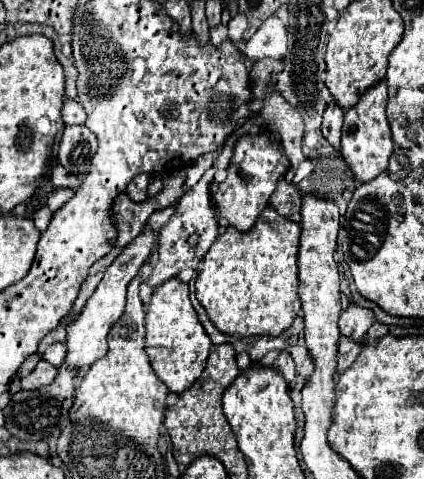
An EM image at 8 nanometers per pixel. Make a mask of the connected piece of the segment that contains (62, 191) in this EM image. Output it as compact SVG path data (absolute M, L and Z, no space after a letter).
M54 188L54 190L50 192L50 196L48 196L46 206L48 206L52 212L56 212L58 208L62 208L62 206L72 198L72 194L74 194L72 188Z

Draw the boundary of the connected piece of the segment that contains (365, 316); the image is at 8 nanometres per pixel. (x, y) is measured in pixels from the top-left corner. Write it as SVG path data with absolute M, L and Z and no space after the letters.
M350 304L342 314L340 314L340 334L360 342L368 328L374 324L374 314L368 308L360 308L356 304Z

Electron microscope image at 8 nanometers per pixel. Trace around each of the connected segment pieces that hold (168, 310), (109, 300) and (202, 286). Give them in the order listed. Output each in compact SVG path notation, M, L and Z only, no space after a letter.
M170 278L154 288L152 302L146 310L146 356L156 376L168 386L170 392L182 394L202 374L206 358L212 350L212 342L196 318L192 302L188 298L188 284L178 278Z
M144 226L144 230L110 264L110 268L106 270L106 274L100 280L98 288L88 298L82 314L66 328L68 330L68 336L66 336L66 346L68 346L66 364L84 370L84 368L92 366L98 358L106 356L106 350L108 350L106 336L108 336L112 324L122 316L122 310L124 310L124 304L126 304L126 288L128 288L130 280L138 274L140 266L150 260L152 252L156 248L158 248L158 232L154 228L150 228L150 226Z
M270 206L262 210L258 222L248 232L238 232L228 226L224 234L216 238L210 250L204 256L204 268L196 278L196 298L204 306L210 322L228 336L246 338L246 336L280 336L286 328L292 326L294 318L300 312L298 298L298 266L296 252L300 240L300 226L286 222Z

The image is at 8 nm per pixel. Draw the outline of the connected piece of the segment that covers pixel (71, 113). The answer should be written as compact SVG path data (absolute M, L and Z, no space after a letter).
M66 100L62 106L62 116L64 116L64 124L84 124L86 122L86 112L82 108L80 102L76 100Z

